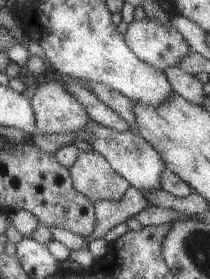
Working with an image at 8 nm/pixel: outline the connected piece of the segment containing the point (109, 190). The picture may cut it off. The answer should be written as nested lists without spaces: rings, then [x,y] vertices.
[[[94,149],[81,152],[78,161],[70,168],[70,173],[73,175],[74,187],[77,187],[78,191],[81,191],[93,202],[102,201],[102,199],[120,201],[131,186],[124,176],[114,171],[110,160]]]

